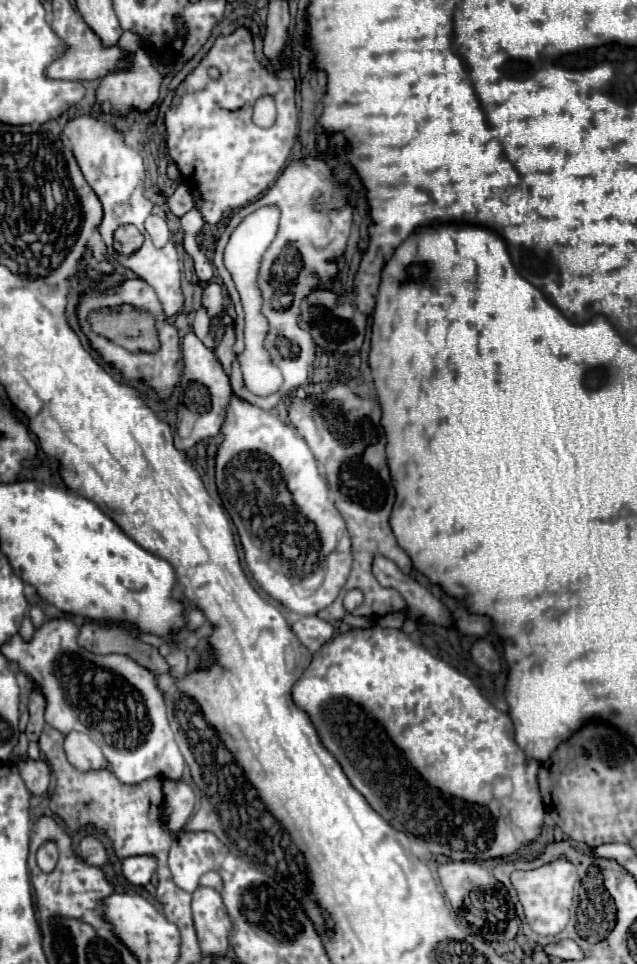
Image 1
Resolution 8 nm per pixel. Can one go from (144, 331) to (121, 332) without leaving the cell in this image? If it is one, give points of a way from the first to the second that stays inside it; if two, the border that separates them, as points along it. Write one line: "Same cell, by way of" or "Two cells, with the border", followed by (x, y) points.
Same cell, by way of (141, 324)

